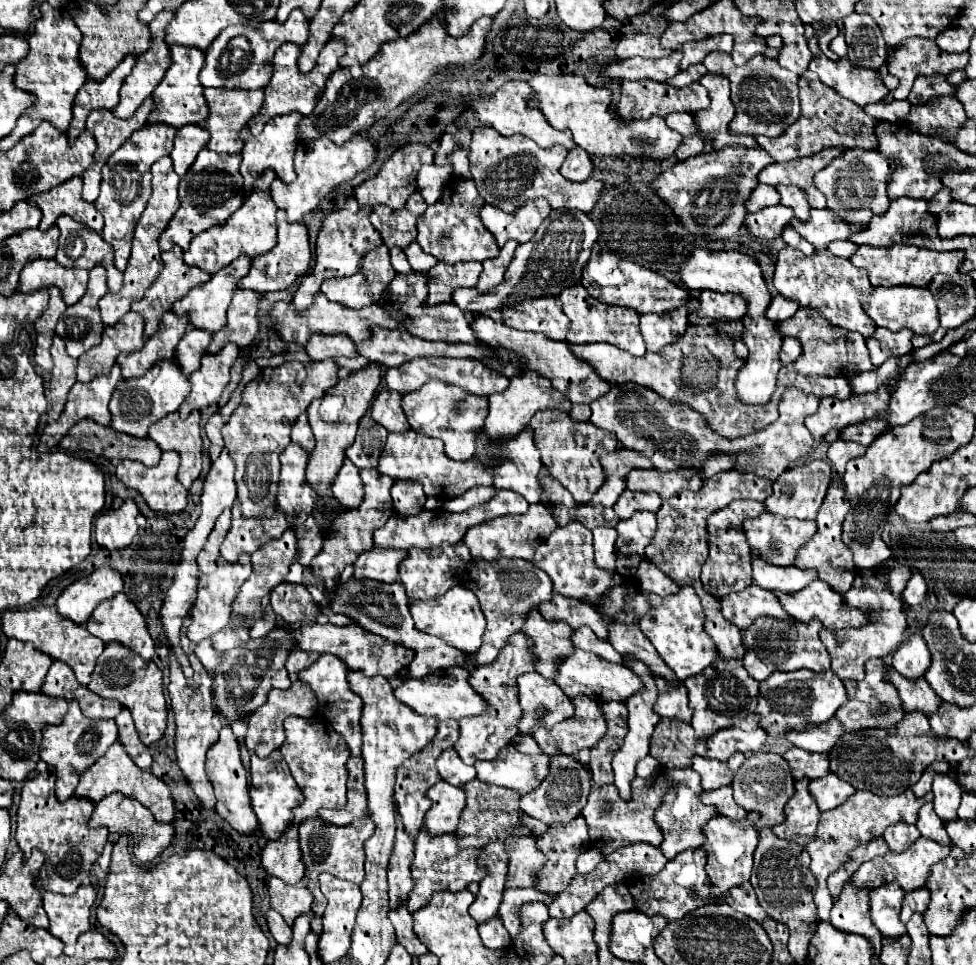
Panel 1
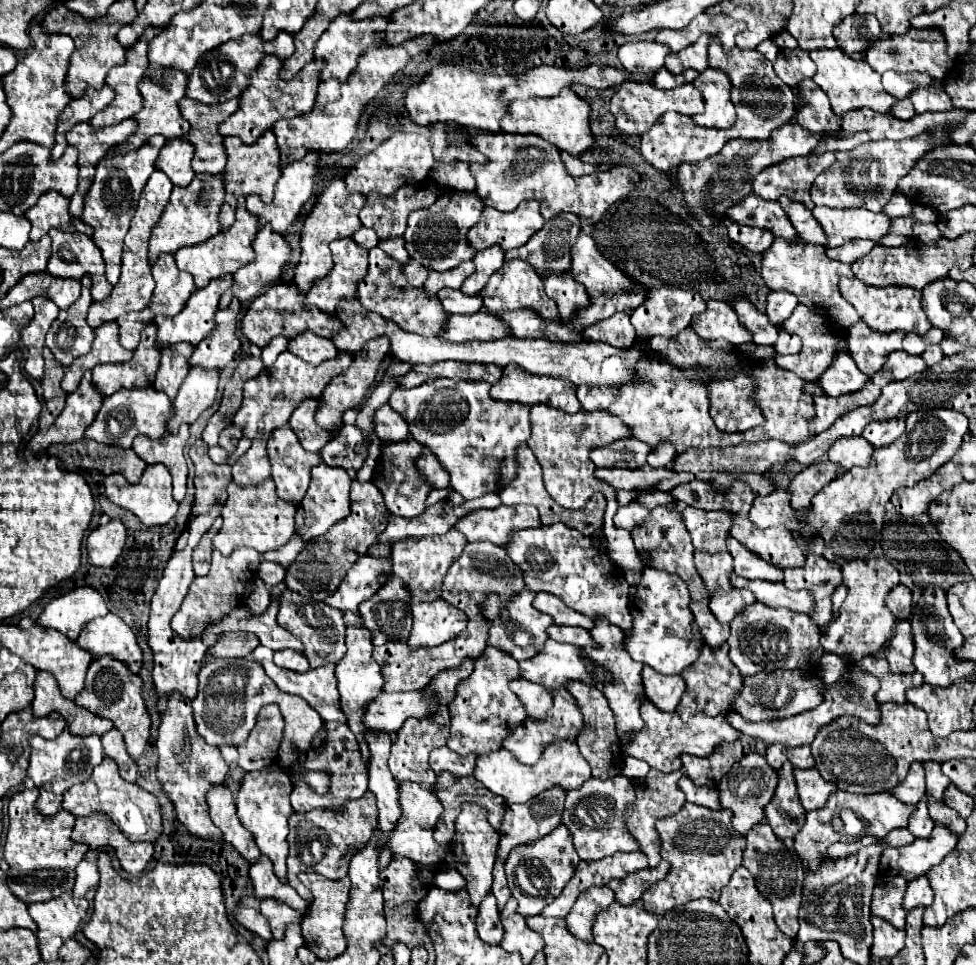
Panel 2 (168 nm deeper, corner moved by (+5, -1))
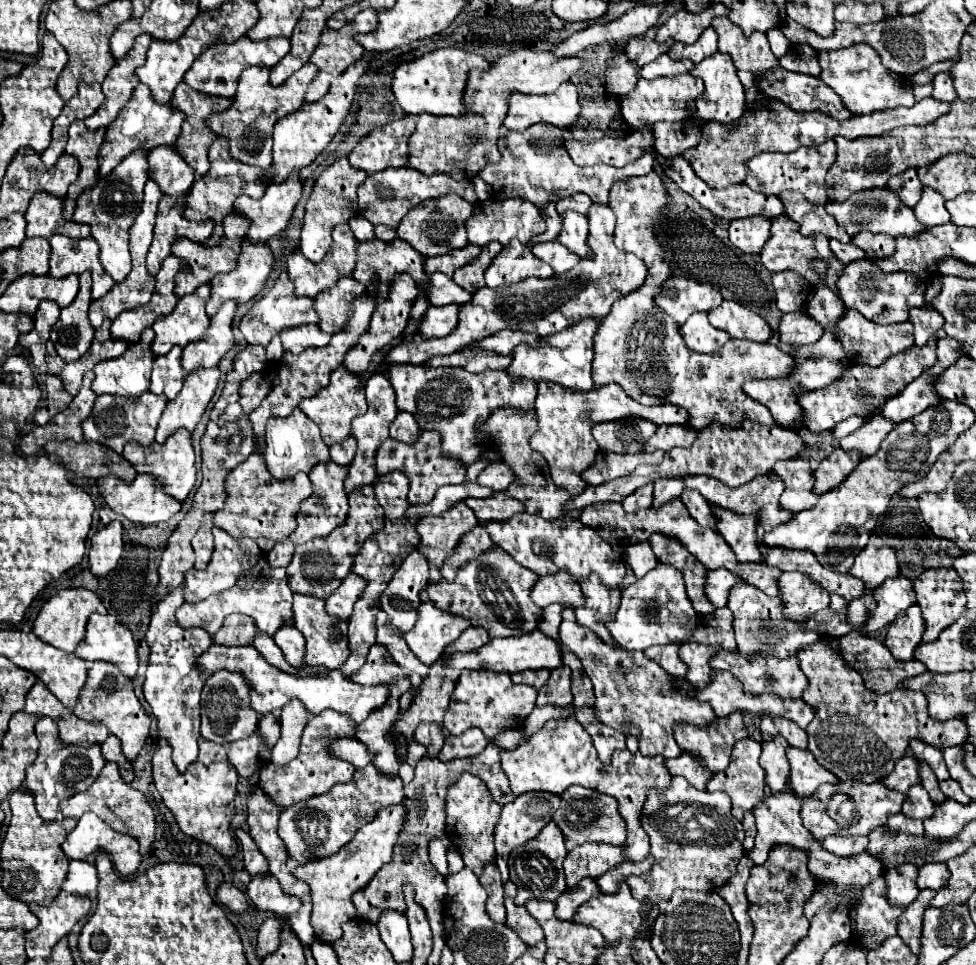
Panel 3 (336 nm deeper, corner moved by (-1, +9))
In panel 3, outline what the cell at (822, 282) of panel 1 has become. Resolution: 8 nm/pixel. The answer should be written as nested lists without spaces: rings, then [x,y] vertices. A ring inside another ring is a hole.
[[[786,215],[772,217],[770,221],[772,221],[772,235],[770,235],[770,239],[766,241],[766,245],[762,247],[762,253],[760,253],[762,265],[764,265],[768,271],[772,271],[772,273],[792,269],[792,271],[804,275],[804,279],[808,279],[812,285],[816,285],[818,277],[816,277],[816,273],[814,273],[808,265],[810,265],[810,261],[814,261],[814,259],[824,259],[824,261],[828,263],[828,275],[826,275],[824,283],[836,293],[836,279],[838,279],[840,271],[844,269],[844,265],[834,259],[834,255],[832,255],[832,251],[830,251],[830,247],[828,247],[828,239],[826,239],[824,235],[814,235],[814,237],[804,237],[804,235],[800,235],[796,223],[792,223]]]

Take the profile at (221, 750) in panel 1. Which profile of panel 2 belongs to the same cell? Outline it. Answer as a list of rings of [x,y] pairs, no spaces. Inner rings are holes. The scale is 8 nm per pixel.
[[[226,783],[210,785],[206,799],[208,799],[208,805],[210,805],[210,817],[212,817],[214,825],[220,827],[220,831],[222,831],[222,839],[226,843],[234,845],[234,849],[244,859],[254,863],[260,857],[260,849],[256,847],[252,833],[246,833],[246,829],[242,827],[242,821],[238,817],[236,803],[234,803],[230,787]]]

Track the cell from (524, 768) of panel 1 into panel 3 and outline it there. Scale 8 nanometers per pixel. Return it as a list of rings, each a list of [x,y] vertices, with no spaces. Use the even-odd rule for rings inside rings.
[[[570,719],[548,721],[544,727],[534,733],[528,741],[524,741],[514,751],[502,753],[502,769],[510,779],[510,789],[514,795],[522,795],[528,791],[546,791],[552,795],[562,795],[562,791],[570,783],[578,783],[586,789],[592,789],[602,795],[610,795],[618,801],[618,811],[626,821],[626,843],[624,843],[624,859],[640,861],[650,855],[648,851],[648,835],[640,827],[640,811],[646,799],[648,789],[652,787],[668,787],[668,769],[664,767],[664,759],[646,757],[642,753],[630,753],[628,749],[616,751],[610,763],[602,763],[592,745],[592,737],[582,729],[582,725]]]

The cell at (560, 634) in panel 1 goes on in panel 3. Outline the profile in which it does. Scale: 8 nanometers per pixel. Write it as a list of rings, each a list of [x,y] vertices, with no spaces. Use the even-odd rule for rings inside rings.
[[[490,547],[480,559],[464,563],[454,581],[438,581],[428,583],[424,591],[424,601],[432,601],[446,613],[460,615],[470,619],[472,623],[480,623],[494,637],[514,637],[520,633],[528,633],[536,629],[540,623],[540,607],[530,601],[532,583],[536,583],[538,575],[520,563],[516,563],[504,549]]]

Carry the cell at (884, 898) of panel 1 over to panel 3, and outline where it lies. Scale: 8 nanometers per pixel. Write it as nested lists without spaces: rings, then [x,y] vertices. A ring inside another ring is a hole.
[[[912,863],[894,867],[886,871],[886,883],[888,883],[888,901],[892,905],[910,905],[920,889],[916,887],[916,877],[918,877],[918,867]]]

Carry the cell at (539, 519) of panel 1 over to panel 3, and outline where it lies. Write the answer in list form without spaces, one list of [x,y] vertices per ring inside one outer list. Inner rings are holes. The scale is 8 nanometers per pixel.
[[[494,493],[488,499],[466,499],[466,505],[476,513],[480,525],[488,521],[506,521],[524,511],[524,505],[506,493]]]

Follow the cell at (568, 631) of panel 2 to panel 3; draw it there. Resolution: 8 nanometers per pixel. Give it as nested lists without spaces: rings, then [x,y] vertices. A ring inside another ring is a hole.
[[[550,603],[546,609],[542,609],[542,619],[538,623],[538,629],[548,635],[550,639],[558,639],[558,627],[562,619],[562,605]]]

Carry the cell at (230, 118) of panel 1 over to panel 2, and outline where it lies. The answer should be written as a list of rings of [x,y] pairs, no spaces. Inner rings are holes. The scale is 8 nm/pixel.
[[[184,97],[180,101],[180,111],[182,111],[182,117],[192,125],[190,131],[188,131],[188,141],[196,147],[194,151],[194,159],[192,159],[192,169],[196,173],[202,173],[202,171],[208,171],[208,173],[222,173],[222,169],[226,167],[226,149],[222,145],[224,137],[218,133],[218,125],[228,119],[230,115],[234,115],[240,107],[240,99],[230,99],[230,101],[224,101],[224,103],[218,103],[218,105],[206,105],[206,103],[200,103],[200,101],[192,101],[188,97]]]

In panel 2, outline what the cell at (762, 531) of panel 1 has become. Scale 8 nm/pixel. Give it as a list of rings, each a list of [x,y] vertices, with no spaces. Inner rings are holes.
[[[778,489],[766,497],[756,497],[750,509],[750,521],[760,527],[778,527],[784,525],[788,531],[800,531],[804,525],[802,511],[790,509],[790,493]]]

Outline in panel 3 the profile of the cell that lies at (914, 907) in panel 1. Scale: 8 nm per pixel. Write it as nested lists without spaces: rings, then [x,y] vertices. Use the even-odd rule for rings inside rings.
[[[928,863],[928,865],[920,867],[918,887],[920,889],[934,889],[934,891],[938,891],[938,889],[944,887],[948,877],[950,877],[950,871],[948,871],[946,863]]]

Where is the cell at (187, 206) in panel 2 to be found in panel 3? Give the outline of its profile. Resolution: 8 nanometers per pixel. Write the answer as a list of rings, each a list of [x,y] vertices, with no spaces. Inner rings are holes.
[[[164,195],[158,203],[154,241],[146,257],[146,269],[152,277],[156,277],[162,261],[168,257],[170,247],[178,237],[186,237],[190,241],[202,243],[212,233],[214,223],[192,223],[182,217],[182,207],[184,207],[182,199],[172,199],[168,195]]]

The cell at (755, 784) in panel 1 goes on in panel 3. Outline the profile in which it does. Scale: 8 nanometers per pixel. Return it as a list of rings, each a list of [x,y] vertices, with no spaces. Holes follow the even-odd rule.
[[[742,739],[734,745],[730,765],[724,771],[718,771],[708,779],[706,789],[708,791],[724,791],[732,799],[732,815],[736,819],[742,819],[746,811],[752,811],[752,807],[764,799],[766,795],[766,783],[764,783],[764,769],[758,763],[760,759],[760,743],[754,739]]]

